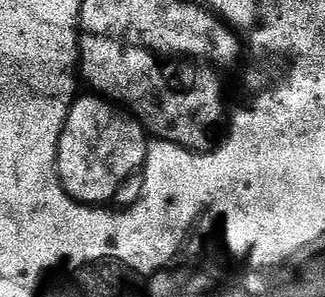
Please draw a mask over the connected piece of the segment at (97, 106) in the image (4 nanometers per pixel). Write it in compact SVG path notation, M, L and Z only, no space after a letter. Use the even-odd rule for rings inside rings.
M95 93L87 94L81 94L72 100L64 129L60 132L60 145L56 148L56 168L70 198L77 199L80 203L108 205L113 202L122 181L143 168L148 156L150 136L135 115Z

